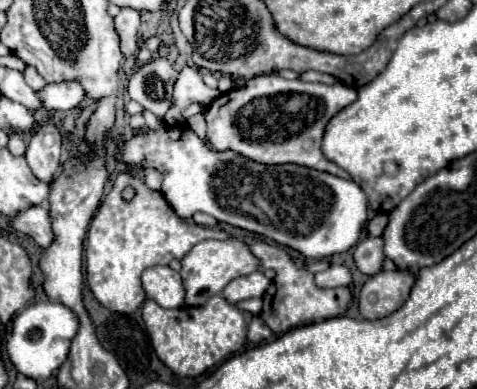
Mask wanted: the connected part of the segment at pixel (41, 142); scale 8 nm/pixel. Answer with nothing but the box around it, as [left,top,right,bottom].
[26,124,60,182]

